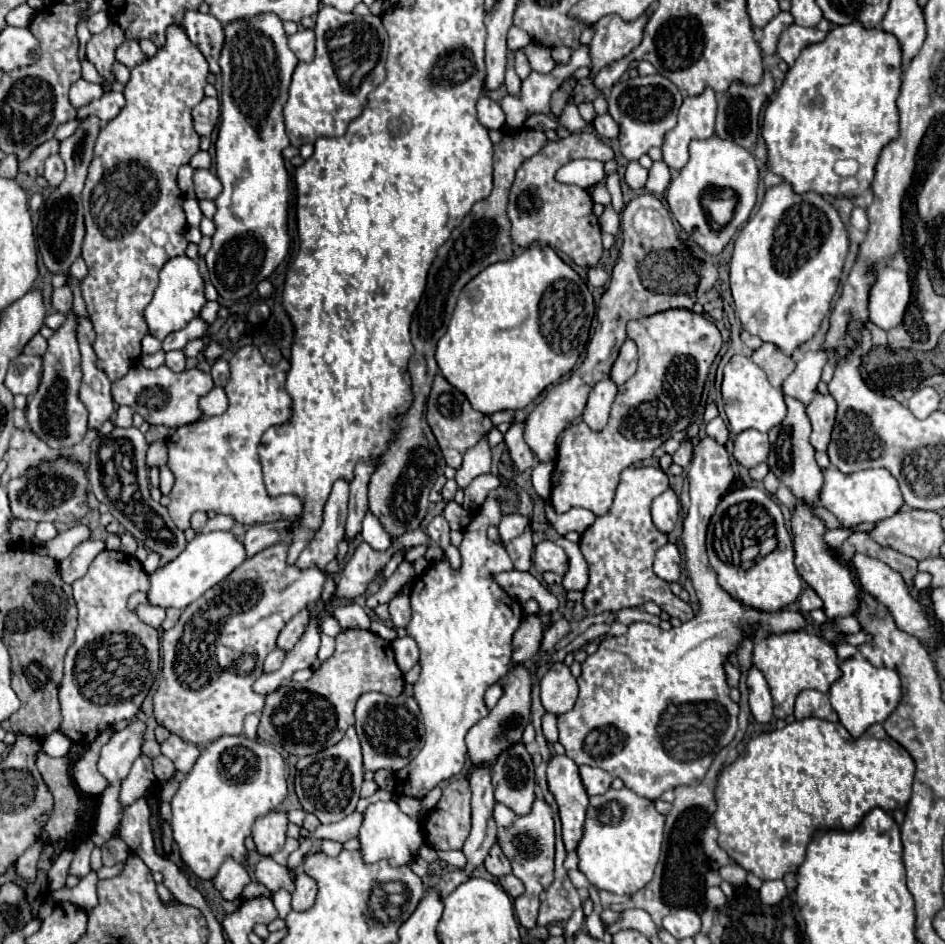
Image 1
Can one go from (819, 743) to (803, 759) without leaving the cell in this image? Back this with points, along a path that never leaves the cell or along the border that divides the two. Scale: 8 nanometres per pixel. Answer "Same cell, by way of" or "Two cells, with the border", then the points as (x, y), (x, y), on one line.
Same cell, by way of (811, 757)

